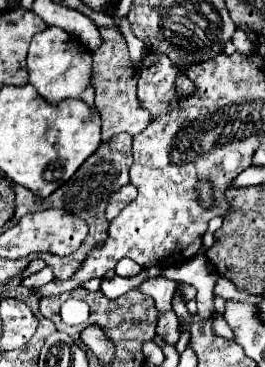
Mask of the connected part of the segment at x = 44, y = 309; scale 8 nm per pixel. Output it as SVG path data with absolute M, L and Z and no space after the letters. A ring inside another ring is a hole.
M67 295L45 297L45 299L41 299L41 303L39 303L41 315L47 317L47 319L51 319L57 329L63 329L63 321L61 321L61 317L59 317L59 307L61 307L61 303L63 303L65 299L67 299Z

